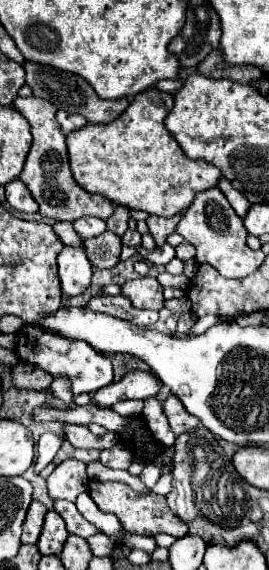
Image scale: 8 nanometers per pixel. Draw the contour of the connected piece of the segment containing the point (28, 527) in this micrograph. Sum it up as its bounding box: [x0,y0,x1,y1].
[21,501,47,543]

